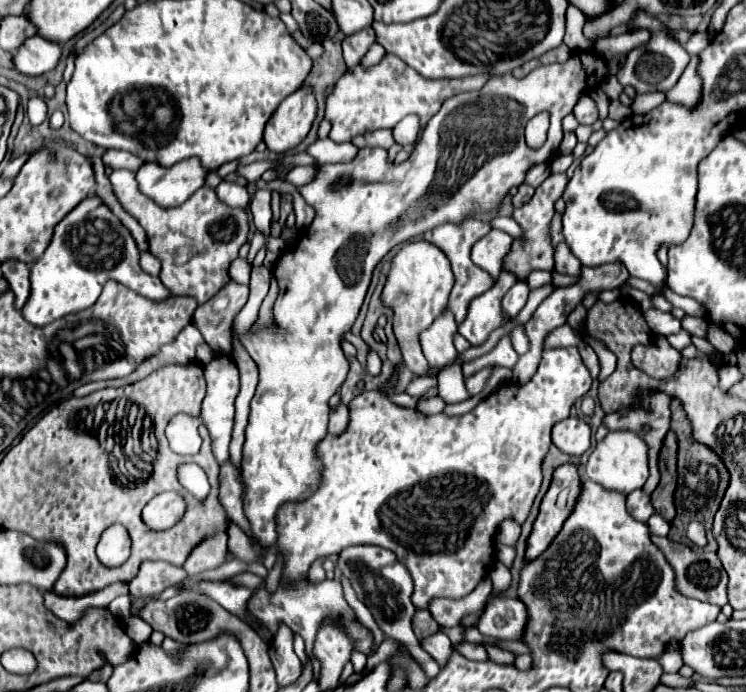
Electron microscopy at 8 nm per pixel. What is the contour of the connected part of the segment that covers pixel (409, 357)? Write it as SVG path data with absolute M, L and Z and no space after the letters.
M424 239L406 243L392 259L380 301L384 307L390 307L394 313L392 329L396 341L400 345L406 367L414 371L417 376L425 376L428 371L428 361L419 342L420 331L428 329L432 325L432 319L436 319L446 309L452 285L454 285L454 275L446 255Z

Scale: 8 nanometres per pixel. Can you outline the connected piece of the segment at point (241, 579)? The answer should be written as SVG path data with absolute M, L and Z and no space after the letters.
M244 572L229 579L232 583L236 583L236 585L246 586L252 590L265 581L263 578L250 572Z

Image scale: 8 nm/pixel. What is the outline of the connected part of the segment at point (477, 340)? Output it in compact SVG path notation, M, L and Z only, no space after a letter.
M502 271L496 285L486 291L484 295L476 297L470 307L468 307L468 317L464 319L464 323L458 327L458 333L472 345L482 345L488 335L496 329L496 327L502 327L508 317L504 315L502 311L502 297L504 293L516 283L516 275L512 275L510 271Z

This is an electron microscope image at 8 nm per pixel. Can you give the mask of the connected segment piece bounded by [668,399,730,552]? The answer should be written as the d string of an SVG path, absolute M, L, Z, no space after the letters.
M672 399L670 409L672 409L672 431L676 431L676 435L678 435L678 487L676 487L676 495L674 495L678 513L672 521L672 529L670 529L668 537L674 541L684 539L688 523L700 521L708 529L708 551L717 552L718 544L712 534L711 527L714 515L720 507L720 501L728 489L730 473L726 469L726 465L722 463L722 459L710 447L696 443L696 439L692 437L692 425L688 423L682 403L678 399Z

